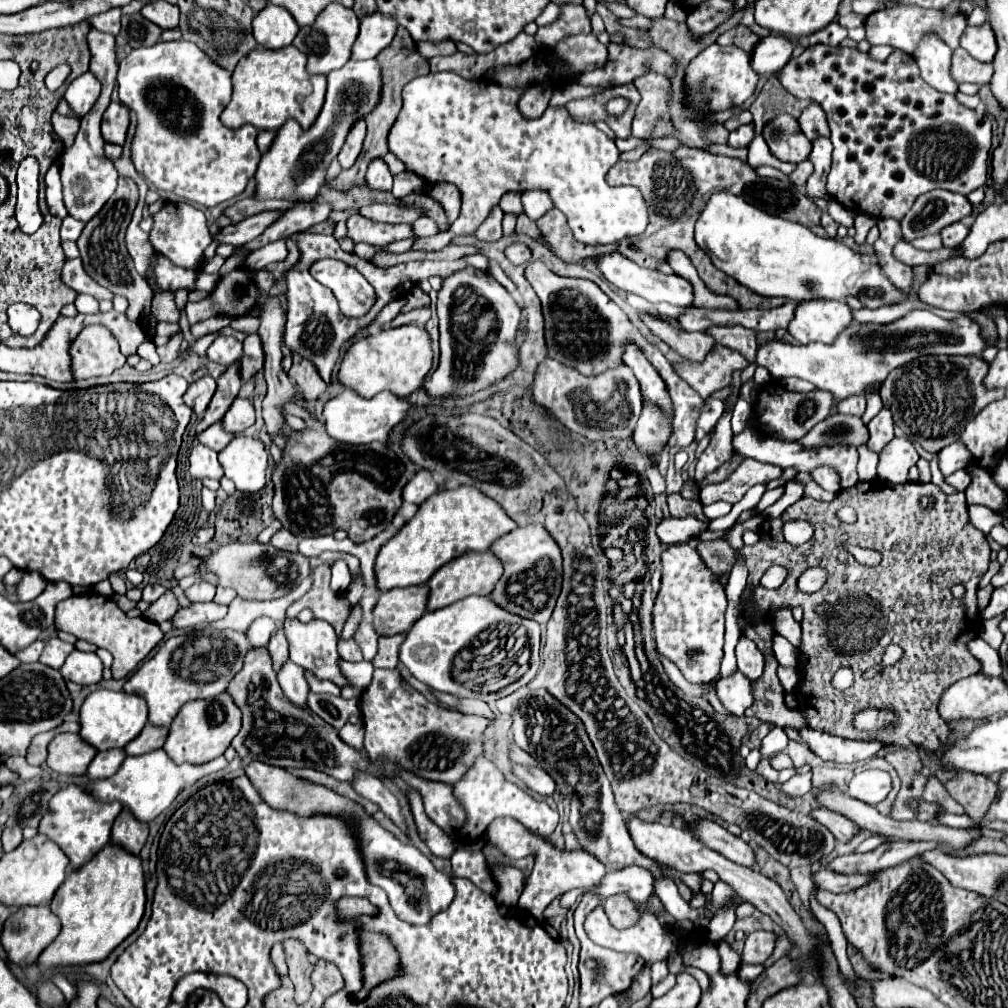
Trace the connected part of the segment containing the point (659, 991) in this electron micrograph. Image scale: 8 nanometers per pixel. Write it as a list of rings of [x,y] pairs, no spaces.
[[[669,974],[667,978],[663,978],[661,982],[657,982],[657,984],[653,984],[653,986],[651,986],[651,996],[653,996],[653,998],[659,998],[659,996],[667,994],[673,986],[675,986],[675,976],[673,976],[673,974]]]

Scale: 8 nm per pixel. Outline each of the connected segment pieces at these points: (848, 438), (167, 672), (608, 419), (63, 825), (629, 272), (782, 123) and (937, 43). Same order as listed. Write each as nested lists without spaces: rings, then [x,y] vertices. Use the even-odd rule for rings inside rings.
[[[837,414],[829,420],[819,422],[809,434],[805,434],[799,442],[803,446],[835,446],[835,444],[865,444],[869,440],[869,432],[857,416]]]
[[[209,628],[209,634],[201,634],[201,632],[187,632],[185,636],[171,636],[159,650],[155,656],[151,656],[149,660],[145,660],[135,672],[133,676],[125,682],[123,690],[127,694],[139,694],[147,700],[149,704],[149,722],[155,726],[169,726],[173,722],[173,718],[177,716],[179,708],[189,702],[189,700],[199,700],[199,698],[213,698],[221,692],[225,692],[227,684],[233,680],[233,676],[241,670],[243,666],[243,658],[247,654],[247,650],[251,648],[249,638],[245,632],[235,632],[235,630],[215,630]]]
[[[547,358],[535,370],[535,380],[531,384],[531,402],[543,406],[551,418],[557,418],[571,432],[585,436],[589,442],[597,442],[609,438],[631,438],[641,414],[643,398],[633,370],[629,370],[625,364],[595,378],[585,378],[577,370]]]
[[[67,784],[49,802],[49,810],[39,824],[39,832],[53,838],[53,842],[57,842],[59,848],[69,856],[71,866],[79,868],[111,840],[111,826],[121,808],[123,806],[119,802],[93,802],[93,798],[89,798],[79,784]]]
[[[603,254],[603,256],[599,256],[597,258],[597,268],[619,290],[637,294],[637,296],[649,300],[651,304],[659,304],[659,302],[669,302],[673,306],[691,306],[693,304],[693,286],[677,274],[663,274],[663,272],[657,272],[657,270],[641,268],[639,264],[635,264],[633,260],[621,256],[621,254]]]
[[[779,114],[763,126],[763,138],[769,144],[773,156],[783,162],[799,164],[811,152],[811,142],[801,134],[797,120],[789,114]]]
[[[935,34],[921,40],[917,52],[913,54],[921,70],[921,78],[933,86],[937,92],[957,94],[957,82],[951,78],[951,48],[945,46]]]

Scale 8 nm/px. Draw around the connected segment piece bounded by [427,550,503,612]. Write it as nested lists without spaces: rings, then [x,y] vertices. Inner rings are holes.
[[[487,550],[485,554],[465,554],[465,558],[457,558],[457,562],[449,562],[449,566],[443,566],[441,570],[437,570],[437,574],[433,574],[433,578],[429,578],[427,584],[431,588],[431,594],[429,594],[427,610],[433,612],[437,608],[445,608],[473,594],[479,596],[491,594],[501,576],[503,576],[503,564],[497,556],[491,554],[491,550]]]

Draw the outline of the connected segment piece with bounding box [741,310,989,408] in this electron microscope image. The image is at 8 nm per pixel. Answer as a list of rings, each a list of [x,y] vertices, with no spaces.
[[[913,310],[909,312],[907,316],[903,316],[901,320],[893,322],[893,324],[885,324],[885,326],[879,326],[879,324],[861,324],[861,326],[849,326],[843,334],[839,334],[839,338],[835,340],[835,344],[827,346],[827,344],[821,344],[821,342],[815,342],[815,344],[787,344],[787,342],[777,342],[777,340],[769,340],[767,344],[763,344],[759,348],[759,354],[757,354],[756,364],[750,364],[741,373],[741,382],[745,383],[748,379],[752,379],[756,366],[765,366],[769,370],[769,374],[775,378],[775,380],[783,380],[787,376],[795,376],[795,378],[801,378],[801,380],[807,380],[807,382],[813,382],[815,386],[819,386],[821,390],[827,390],[834,396],[835,408],[837,404],[851,396],[851,394],[857,394],[857,392],[863,392],[865,386],[869,384],[881,384],[887,374],[897,368],[897,366],[903,366],[923,354],[945,354],[945,356],[979,356],[985,348],[987,348],[987,340],[983,338],[981,334],[981,326],[971,320],[971,318],[961,318],[961,320],[943,320],[939,316],[935,316],[933,312],[929,310]]]

